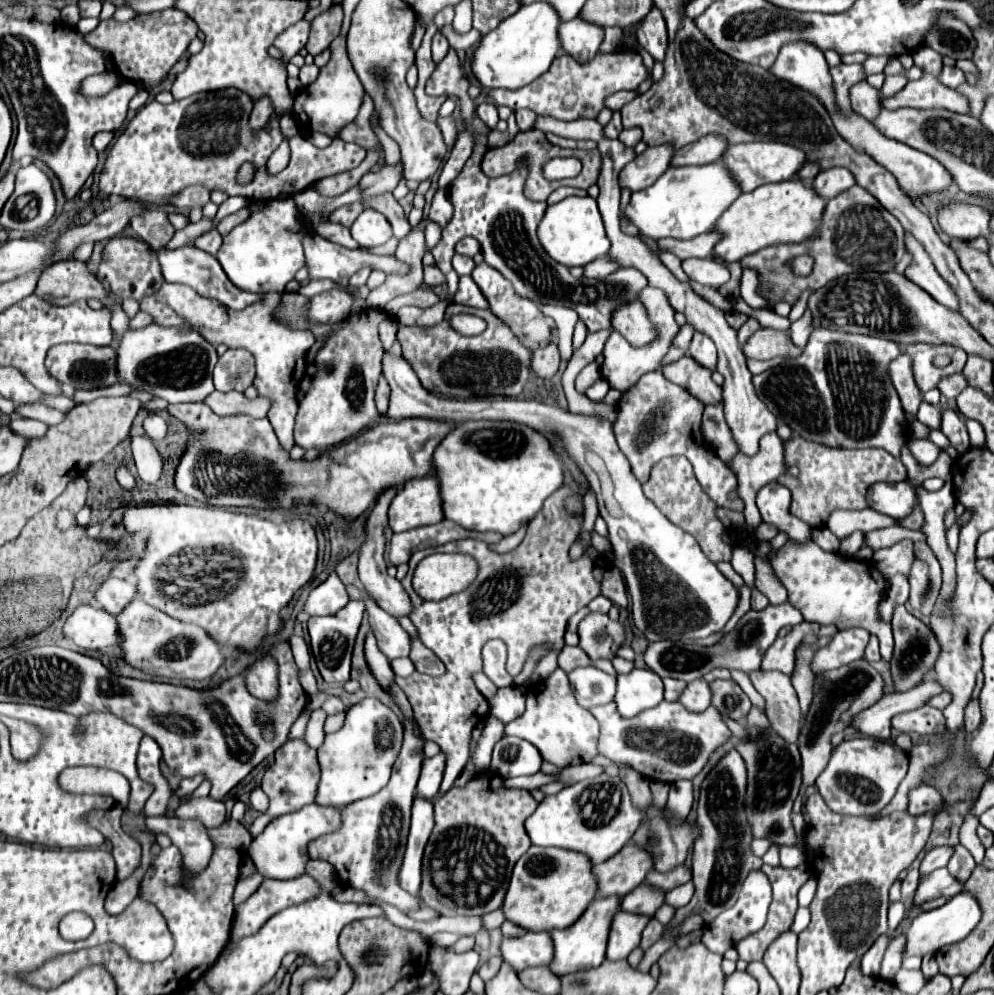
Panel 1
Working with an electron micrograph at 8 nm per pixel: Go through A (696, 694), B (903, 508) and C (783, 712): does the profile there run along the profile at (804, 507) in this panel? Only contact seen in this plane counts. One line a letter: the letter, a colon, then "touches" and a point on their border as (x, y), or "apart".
A: apart
B: touches (876, 483)
C: apart

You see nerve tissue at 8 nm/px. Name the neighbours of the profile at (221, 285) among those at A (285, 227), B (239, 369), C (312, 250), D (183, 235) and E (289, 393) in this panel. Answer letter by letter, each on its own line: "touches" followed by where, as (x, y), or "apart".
A: touches (231, 281)
B: apart
C: apart
D: touches (177, 247)
E: touches (212, 297)

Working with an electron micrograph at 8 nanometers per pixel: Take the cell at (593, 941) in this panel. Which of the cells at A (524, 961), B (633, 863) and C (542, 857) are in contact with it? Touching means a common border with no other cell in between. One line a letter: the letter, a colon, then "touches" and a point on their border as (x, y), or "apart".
A: touches (552, 947)
B: touches (609, 895)
C: touches (576, 919)

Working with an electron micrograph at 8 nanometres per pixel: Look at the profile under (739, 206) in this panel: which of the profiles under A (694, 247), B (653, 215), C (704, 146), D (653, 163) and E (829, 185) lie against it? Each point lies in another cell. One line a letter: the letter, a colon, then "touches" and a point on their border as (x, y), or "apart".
A: touches (717, 242)
B: touches (725, 210)
C: apart
D: apart
E: touches (817, 193)

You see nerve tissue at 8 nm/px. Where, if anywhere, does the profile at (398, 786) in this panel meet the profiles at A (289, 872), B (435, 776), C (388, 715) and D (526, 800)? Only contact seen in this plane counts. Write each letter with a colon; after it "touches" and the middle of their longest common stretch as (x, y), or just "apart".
A: touches (325, 834)
B: touches (419, 775)
C: touches (390, 771)
D: touches (421, 898)

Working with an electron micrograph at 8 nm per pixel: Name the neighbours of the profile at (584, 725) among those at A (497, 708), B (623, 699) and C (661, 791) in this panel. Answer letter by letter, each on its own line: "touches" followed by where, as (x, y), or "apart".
A: touches (524, 708)
B: apart
C: apart

